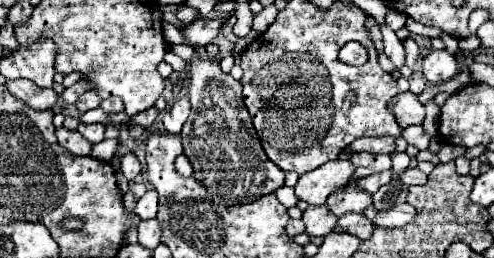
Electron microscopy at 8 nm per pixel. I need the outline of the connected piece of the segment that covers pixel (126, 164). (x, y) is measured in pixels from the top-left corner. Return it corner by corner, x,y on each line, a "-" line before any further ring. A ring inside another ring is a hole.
127,153
121,157
121,173
125,175
127,181
133,181
139,173
141,173
141,165
139,159
133,153

